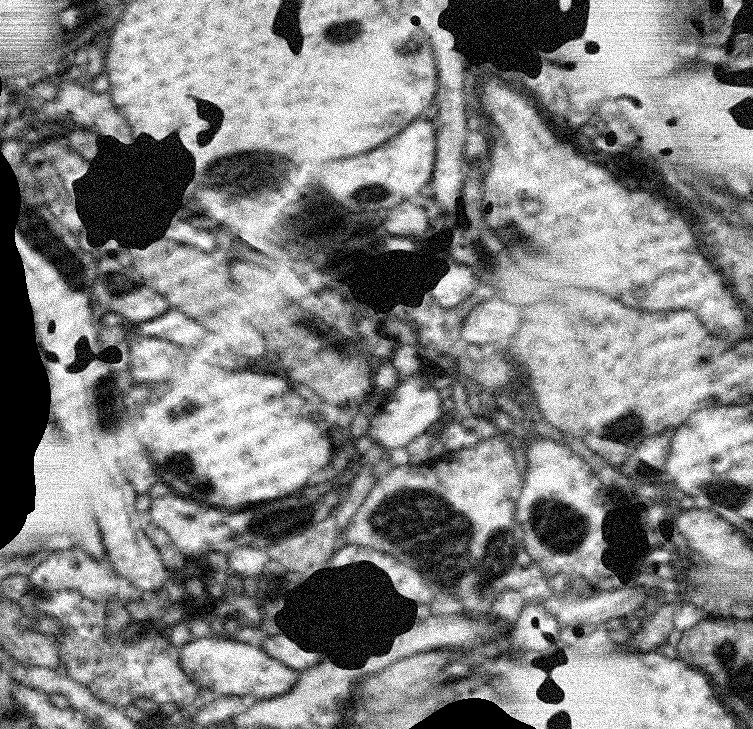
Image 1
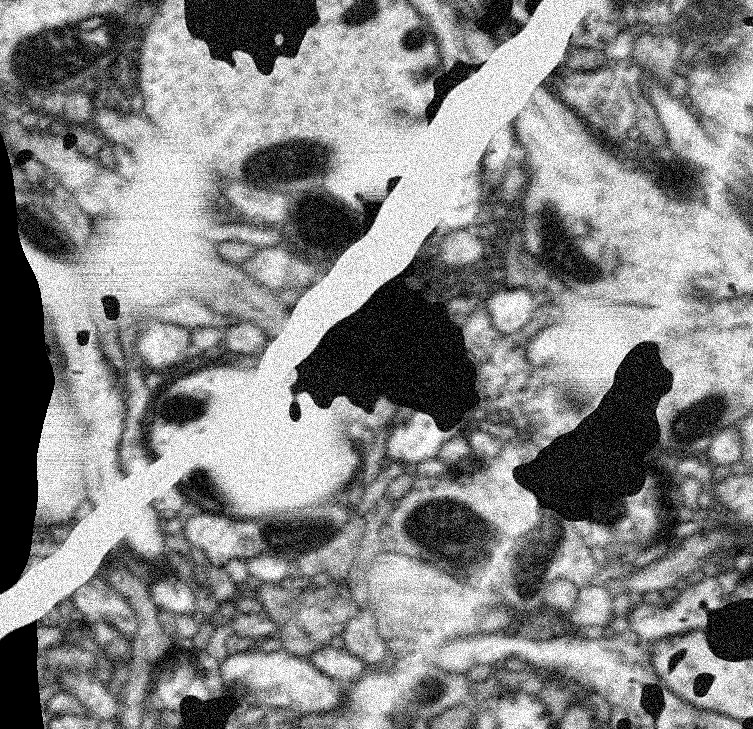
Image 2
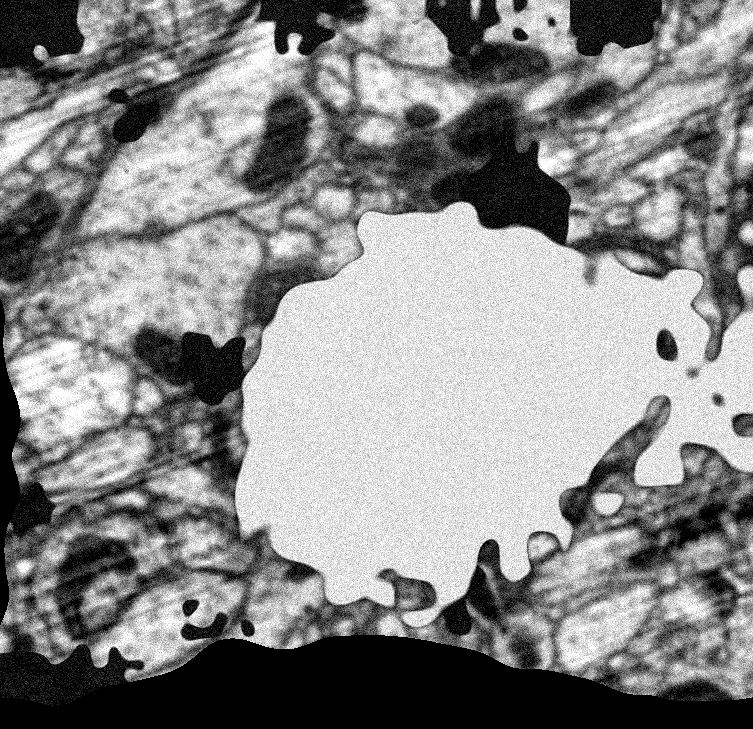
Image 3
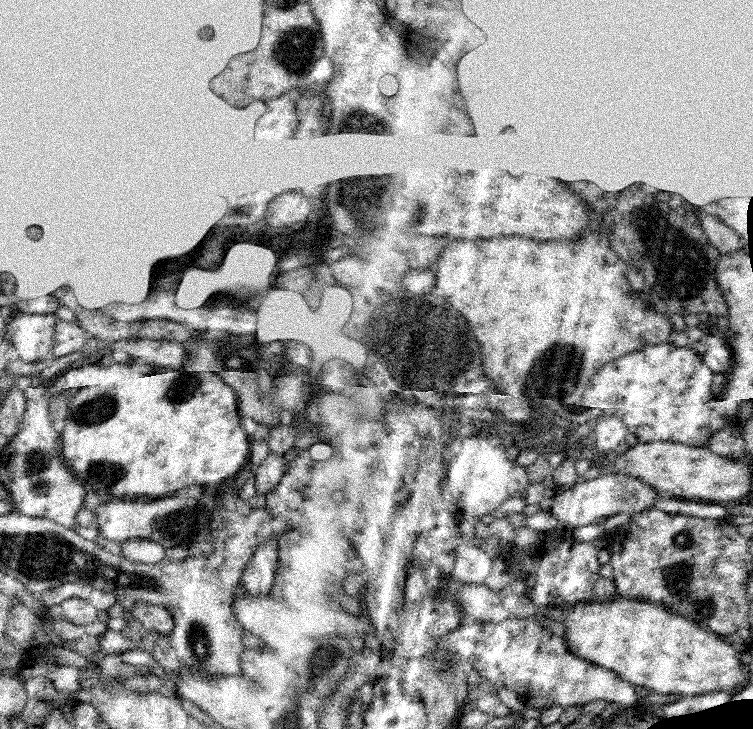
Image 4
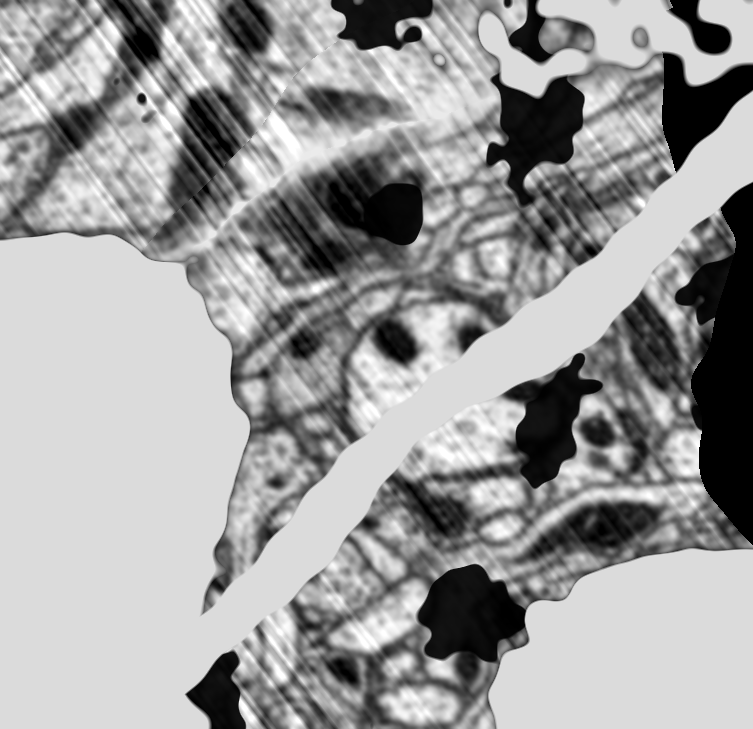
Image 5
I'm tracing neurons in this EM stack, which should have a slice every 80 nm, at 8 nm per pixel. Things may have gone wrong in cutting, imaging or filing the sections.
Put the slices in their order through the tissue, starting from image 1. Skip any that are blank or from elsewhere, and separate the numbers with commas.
1, 2, 3, 4, 5

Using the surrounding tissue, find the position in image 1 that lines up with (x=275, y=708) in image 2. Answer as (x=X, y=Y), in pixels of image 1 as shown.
(x=242, y=699)

